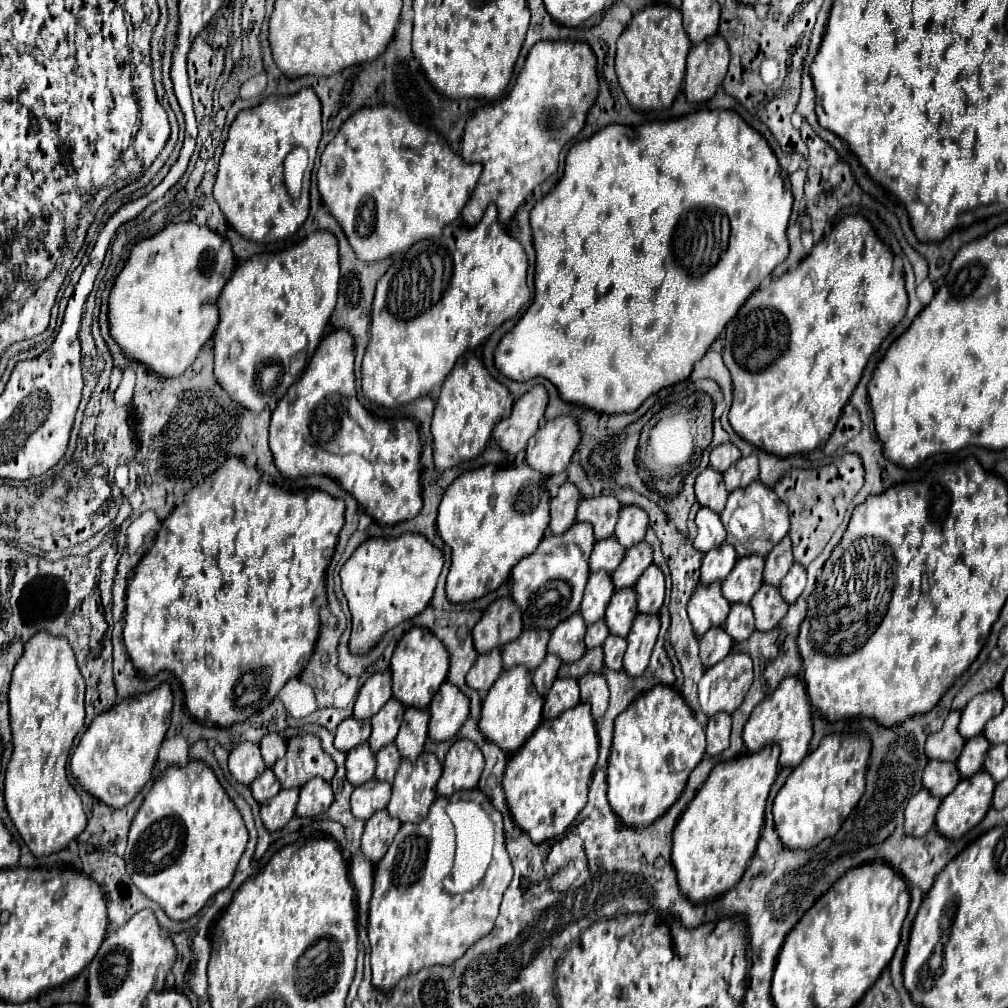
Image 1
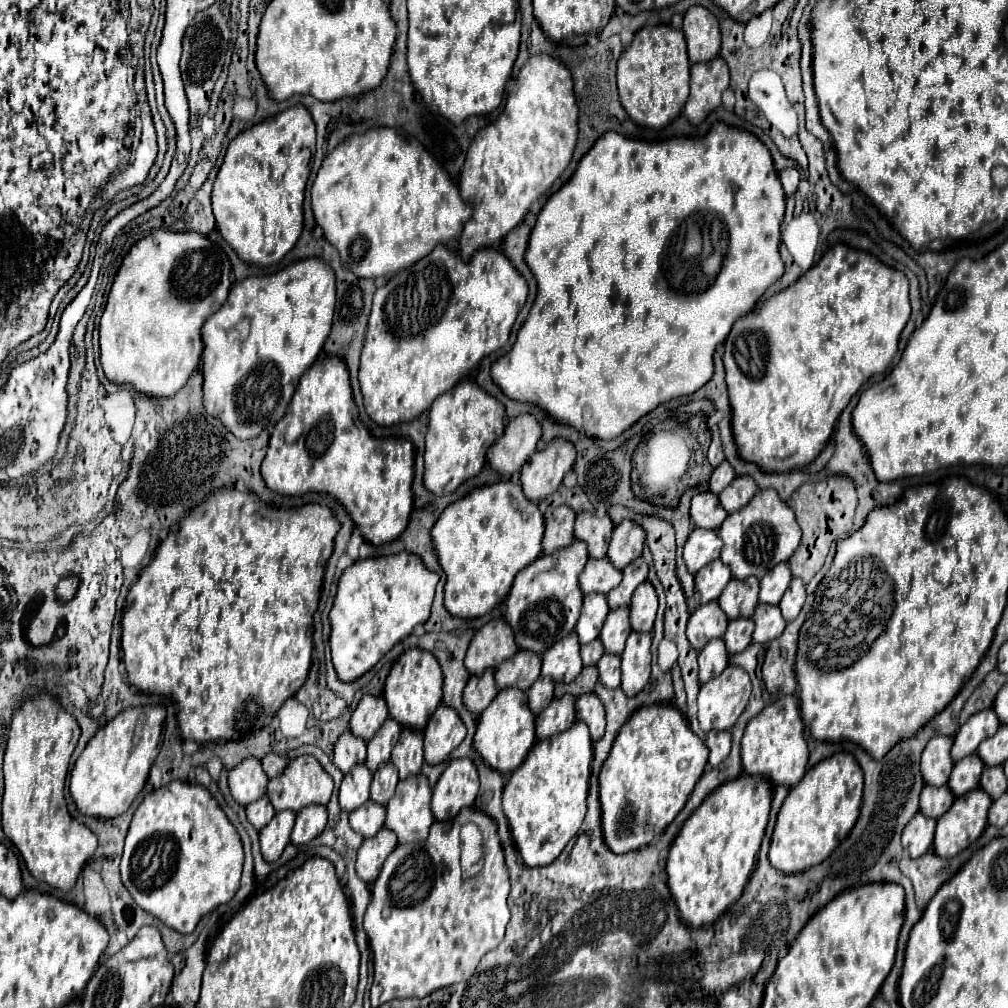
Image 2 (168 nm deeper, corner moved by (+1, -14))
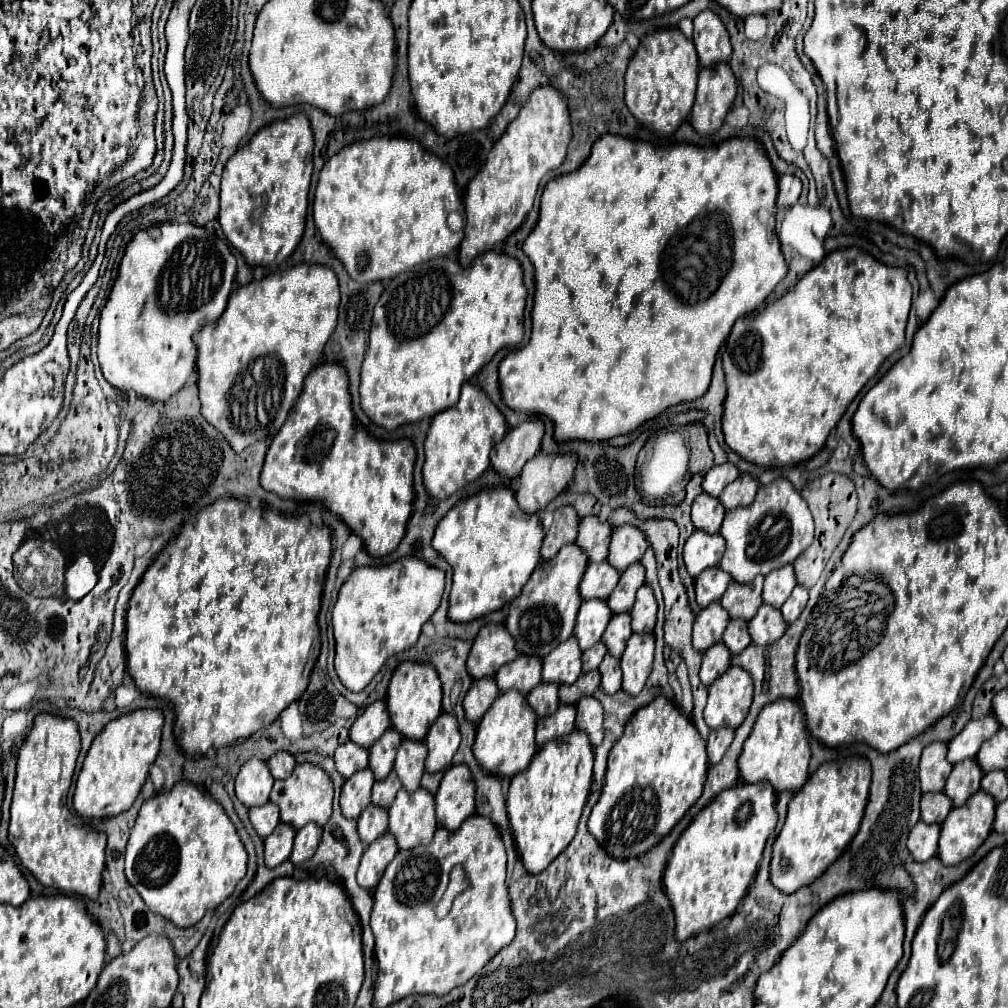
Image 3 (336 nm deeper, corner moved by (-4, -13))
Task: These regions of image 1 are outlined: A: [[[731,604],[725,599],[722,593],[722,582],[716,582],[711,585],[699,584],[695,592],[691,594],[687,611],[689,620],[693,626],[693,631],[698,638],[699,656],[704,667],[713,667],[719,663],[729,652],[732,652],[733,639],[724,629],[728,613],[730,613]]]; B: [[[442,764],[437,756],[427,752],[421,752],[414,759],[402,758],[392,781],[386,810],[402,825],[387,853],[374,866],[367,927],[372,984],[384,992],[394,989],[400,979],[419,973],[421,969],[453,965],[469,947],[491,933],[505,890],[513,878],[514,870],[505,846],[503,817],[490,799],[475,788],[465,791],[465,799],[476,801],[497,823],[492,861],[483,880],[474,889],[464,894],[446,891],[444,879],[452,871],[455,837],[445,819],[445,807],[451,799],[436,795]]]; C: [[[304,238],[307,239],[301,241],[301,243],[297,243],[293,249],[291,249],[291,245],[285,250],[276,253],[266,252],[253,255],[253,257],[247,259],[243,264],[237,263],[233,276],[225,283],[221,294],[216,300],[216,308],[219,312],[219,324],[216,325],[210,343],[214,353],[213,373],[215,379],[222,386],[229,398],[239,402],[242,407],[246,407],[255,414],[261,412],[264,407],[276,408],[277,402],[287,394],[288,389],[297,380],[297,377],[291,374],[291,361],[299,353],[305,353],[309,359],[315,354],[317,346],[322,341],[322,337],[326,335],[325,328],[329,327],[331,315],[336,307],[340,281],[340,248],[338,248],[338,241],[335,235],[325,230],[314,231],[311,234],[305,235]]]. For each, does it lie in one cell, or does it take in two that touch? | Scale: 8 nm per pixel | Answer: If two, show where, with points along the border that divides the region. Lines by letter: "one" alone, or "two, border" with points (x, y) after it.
A: two, border (723, 626), (712, 626), (698, 638)
B: two, border (438, 796), (430, 805), (428, 812), (422, 820), (415, 823), (404, 822), (402, 824)
C: one

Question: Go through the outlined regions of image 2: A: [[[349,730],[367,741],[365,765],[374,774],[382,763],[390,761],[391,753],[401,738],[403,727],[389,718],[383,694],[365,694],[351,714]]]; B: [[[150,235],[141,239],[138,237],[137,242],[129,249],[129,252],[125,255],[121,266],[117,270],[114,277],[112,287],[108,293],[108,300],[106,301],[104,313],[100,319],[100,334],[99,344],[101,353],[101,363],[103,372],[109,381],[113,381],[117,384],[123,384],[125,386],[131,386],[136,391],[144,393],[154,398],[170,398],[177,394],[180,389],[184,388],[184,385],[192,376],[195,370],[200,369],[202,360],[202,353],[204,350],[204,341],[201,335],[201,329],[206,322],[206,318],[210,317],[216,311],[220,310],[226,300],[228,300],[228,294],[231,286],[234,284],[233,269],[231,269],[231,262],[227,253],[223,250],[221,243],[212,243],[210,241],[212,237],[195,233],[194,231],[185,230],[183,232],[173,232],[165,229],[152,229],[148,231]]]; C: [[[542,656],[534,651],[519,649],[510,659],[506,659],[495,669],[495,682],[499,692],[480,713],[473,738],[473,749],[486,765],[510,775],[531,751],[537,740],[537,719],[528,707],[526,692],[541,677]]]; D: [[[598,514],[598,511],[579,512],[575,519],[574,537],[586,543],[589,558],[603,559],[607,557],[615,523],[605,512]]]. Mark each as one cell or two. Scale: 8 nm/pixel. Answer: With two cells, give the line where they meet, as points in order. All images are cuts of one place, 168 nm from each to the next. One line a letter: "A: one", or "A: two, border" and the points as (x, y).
A: two, border (388, 717), (377, 729), (367, 741)
B: one
C: two, border (499, 690), (507, 686), (516, 685), (525, 692)
D: one

